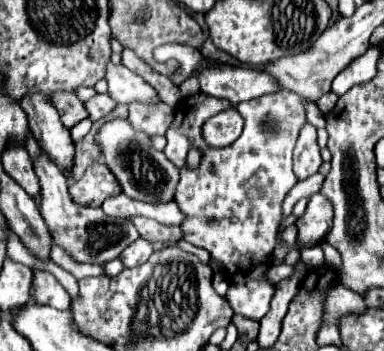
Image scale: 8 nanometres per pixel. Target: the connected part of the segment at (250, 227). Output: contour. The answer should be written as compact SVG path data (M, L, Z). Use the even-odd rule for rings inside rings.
M288 90L240 102L236 106L244 118L240 138L226 148L210 148L202 140L200 128L210 116L224 108L224 100L204 92L184 98L168 128L164 154L180 170L174 200L184 214L184 222L180 224L184 240L206 248L226 270L230 278L226 300L232 304L232 310L250 320L262 320L274 296L274 284L266 276L270 268L268 258L276 242L276 228L282 220L282 200L298 182L292 170L292 150L306 116L302 96ZM192 148L202 152L198 168L188 168L186 164L186 154Z

